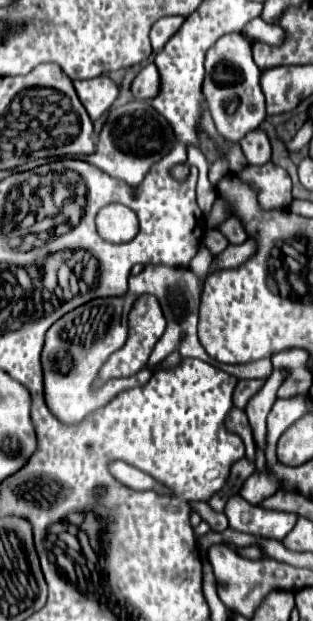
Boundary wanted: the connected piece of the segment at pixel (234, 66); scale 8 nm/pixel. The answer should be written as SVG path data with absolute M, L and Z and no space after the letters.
M226 34L208 48L206 78L202 90L208 100L208 110L216 130L226 140L238 142L250 130L256 130L266 116L264 94L260 90L260 70L252 60L252 46L242 38L242 34Z

